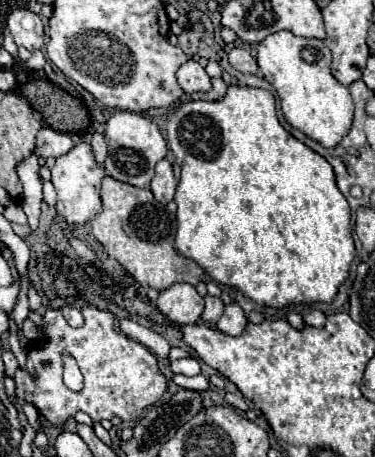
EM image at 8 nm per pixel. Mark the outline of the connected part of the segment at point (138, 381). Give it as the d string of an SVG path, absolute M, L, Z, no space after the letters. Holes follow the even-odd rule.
M83 308L81 314L85 316L85 326L71 328L67 326L65 318L59 310L47 310L47 336L39 338L39 346L33 346L27 352L27 372L17 370L17 396L33 402L37 410L45 414L45 418L53 424L65 422L75 412L83 410L93 420L111 420L119 416L121 420L135 420L139 418L149 406L153 406L167 388L167 378L157 368L157 358L139 342L121 336L113 330L113 314ZM61 352L69 352L83 376L85 376L85 392L71 392L63 382L63 364ZM37 374L37 378L33 378Z

